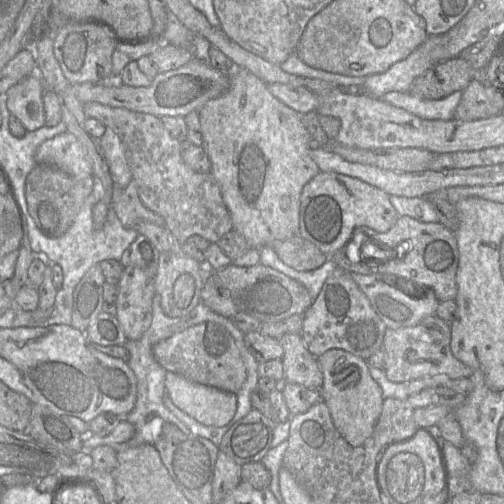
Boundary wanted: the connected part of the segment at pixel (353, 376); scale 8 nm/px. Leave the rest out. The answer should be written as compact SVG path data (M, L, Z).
M336 348L316 358L323 374L325 403L335 427L352 446L363 445L374 431L384 400L381 387L370 375L367 360Z

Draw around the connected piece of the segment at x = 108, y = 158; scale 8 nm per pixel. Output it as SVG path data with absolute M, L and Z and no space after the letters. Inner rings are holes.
M106 127L102 137L98 140L103 157L108 165L113 185L124 189L132 181L132 173L126 157L125 147L121 138Z

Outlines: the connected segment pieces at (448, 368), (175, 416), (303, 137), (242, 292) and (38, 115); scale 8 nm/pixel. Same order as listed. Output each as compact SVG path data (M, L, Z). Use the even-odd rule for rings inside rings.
M436 315L422 319L418 324L404 328L387 328L383 347L385 352L384 372L392 382L408 383L435 375L446 375L451 379L467 378L472 369L454 357L450 349L451 328Z
M156 293L152 303L152 321L149 329L138 340L130 340L126 337L125 348L128 350L130 355L130 358L126 363L133 370L137 379L137 396L134 408L124 417L120 417L120 419L127 420L135 427L134 436L125 442L122 448L132 448L143 444L153 445L160 437L163 428L167 423L176 425L185 434L193 434L207 438L219 447L223 436L229 428L235 422L245 417L253 409L251 404L251 393L253 390L258 388L259 363L246 346L245 334L234 324L232 318L227 318L214 312L202 301L187 316L171 318L163 312L160 304L160 296ZM208 321L223 325L231 333L243 358L247 371L246 381L244 382L241 390L237 393L237 411L232 421L225 426L204 425L179 409L166 394L165 376L167 371L156 361L153 355L153 346L156 343L189 327Z
M232 65L226 73L230 81L227 91L198 111L202 147L210 159L211 173L218 182L233 228L259 250L299 234L301 192L320 169L310 156L312 142L302 115L276 98L268 85L248 70Z
M231 263L213 272L229 290L238 311L253 316L260 322L284 321L292 315L303 315L315 300L299 281L262 263L254 266L237 266Z
M34 73L11 87L6 93L6 106L11 116L16 117L27 132L44 126L41 98L45 90L42 79Z

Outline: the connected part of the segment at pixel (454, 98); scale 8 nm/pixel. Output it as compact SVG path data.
M392 91L384 94L382 100L411 114L428 120L452 120L463 91L455 91L442 99L421 99L409 92Z

